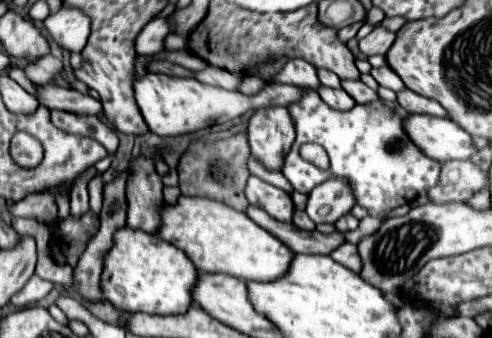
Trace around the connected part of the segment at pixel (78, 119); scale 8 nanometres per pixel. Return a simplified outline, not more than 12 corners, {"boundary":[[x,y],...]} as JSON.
{"boundary":[[51,111],[55,127],[93,137],[110,155],[117,133],[95,115]]}

